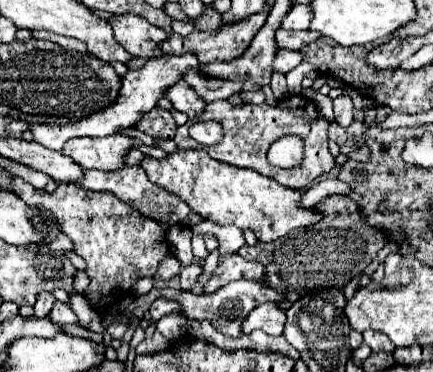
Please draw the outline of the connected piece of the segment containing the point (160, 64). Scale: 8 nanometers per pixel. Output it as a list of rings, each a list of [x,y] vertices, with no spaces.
[[[195,53],[161,55],[157,59],[151,59],[151,61],[145,63],[145,67],[127,71],[127,75],[123,77],[123,93],[119,95],[119,99],[111,107],[107,107],[107,109],[103,109],[99,113],[93,113],[91,117],[85,117],[83,121],[75,121],[75,123],[65,123],[65,125],[43,125],[43,123],[37,123],[37,125],[31,125],[33,137],[43,147],[53,149],[53,151],[61,151],[65,141],[75,139],[75,137],[107,137],[107,135],[115,135],[121,129],[133,127],[147,111],[151,111],[157,105],[157,101],[163,97],[163,93],[169,87],[173,87],[177,81],[181,81],[183,75],[189,69],[197,71],[199,67],[201,67],[201,63],[199,63]]]

